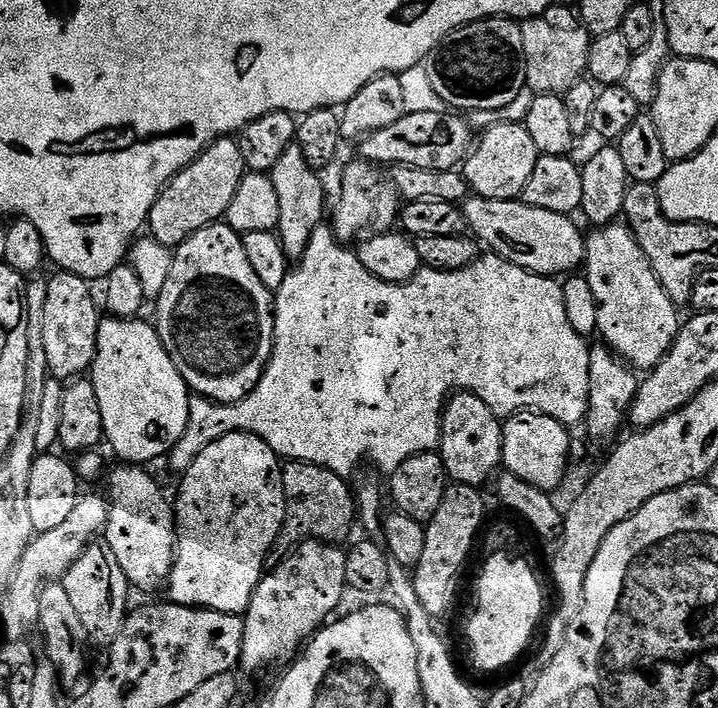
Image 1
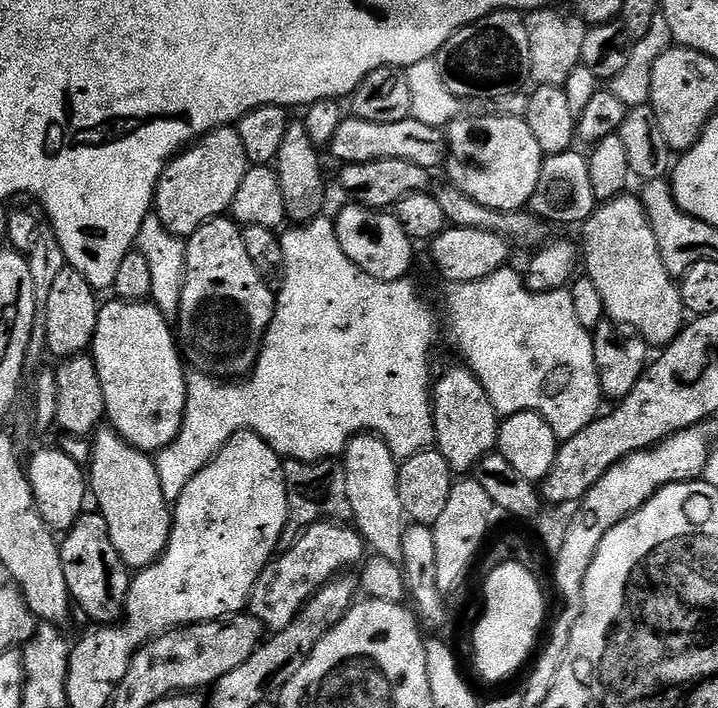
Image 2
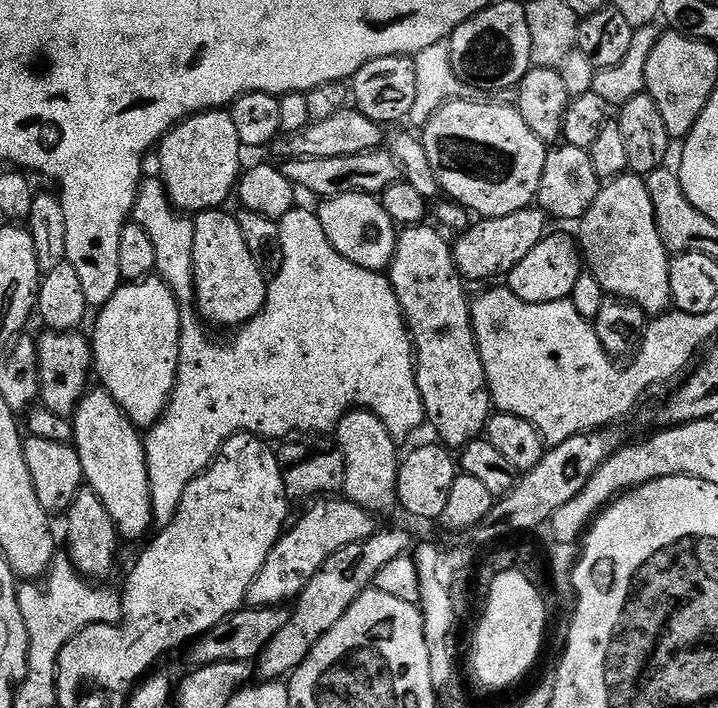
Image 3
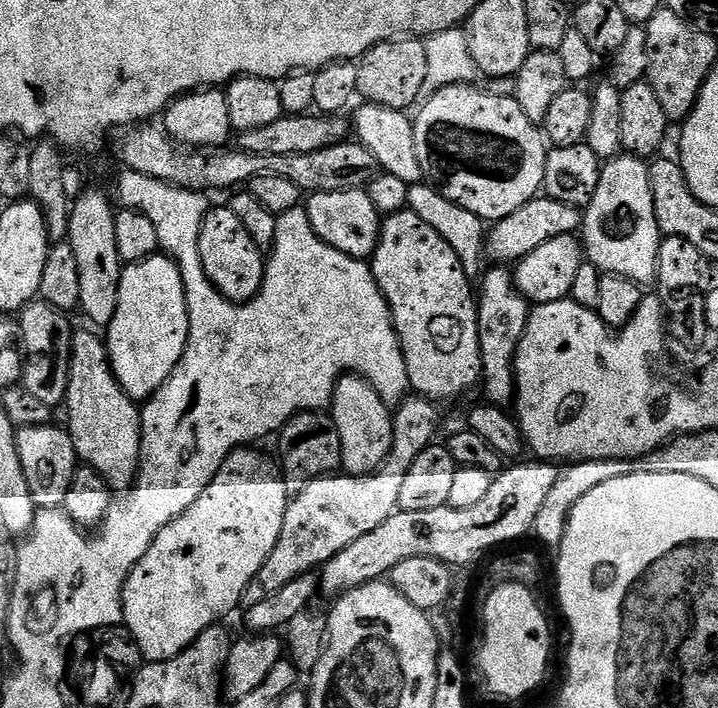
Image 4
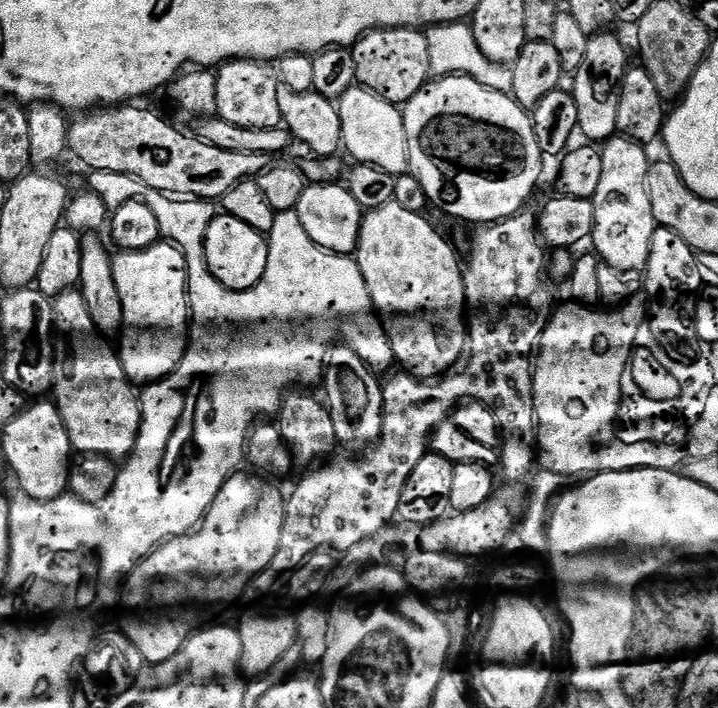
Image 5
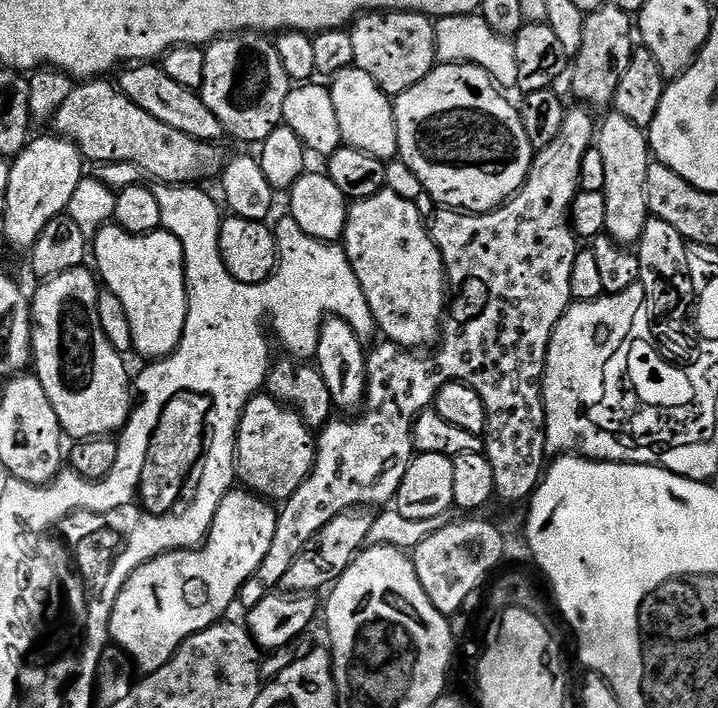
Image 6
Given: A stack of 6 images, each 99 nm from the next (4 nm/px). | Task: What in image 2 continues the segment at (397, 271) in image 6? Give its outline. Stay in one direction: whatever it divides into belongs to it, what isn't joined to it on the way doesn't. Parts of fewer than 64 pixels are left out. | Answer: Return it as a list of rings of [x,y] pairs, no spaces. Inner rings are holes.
[[[467,366],[452,368],[445,376],[437,375],[432,386],[432,417],[436,431],[435,451],[446,458],[453,473],[468,474],[476,464],[493,455],[500,433],[501,417],[497,416],[482,382]]]

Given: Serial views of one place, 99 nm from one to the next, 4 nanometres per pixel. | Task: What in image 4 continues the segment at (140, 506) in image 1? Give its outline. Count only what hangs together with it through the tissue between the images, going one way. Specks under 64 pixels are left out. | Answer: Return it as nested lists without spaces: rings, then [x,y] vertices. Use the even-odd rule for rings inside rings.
[[[76,330],[72,333],[67,408],[66,431],[74,442],[77,457],[87,467],[102,474],[113,493],[127,493],[136,483],[136,474],[140,471],[141,409],[116,381],[105,341],[92,332]]]

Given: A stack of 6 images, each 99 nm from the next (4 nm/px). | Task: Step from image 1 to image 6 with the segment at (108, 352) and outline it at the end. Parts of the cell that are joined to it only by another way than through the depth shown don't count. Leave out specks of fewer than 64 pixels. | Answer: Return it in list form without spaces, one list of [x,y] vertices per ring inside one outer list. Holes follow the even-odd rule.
[[[113,222],[107,224],[94,237],[94,260],[95,256],[94,268],[103,287],[112,292],[118,298],[118,302],[122,302],[122,310],[126,310],[135,355],[149,356],[147,359],[155,362],[175,352],[184,333],[188,313],[188,287],[184,277],[182,242],[178,242],[174,234],[163,230],[145,236],[135,236]]]

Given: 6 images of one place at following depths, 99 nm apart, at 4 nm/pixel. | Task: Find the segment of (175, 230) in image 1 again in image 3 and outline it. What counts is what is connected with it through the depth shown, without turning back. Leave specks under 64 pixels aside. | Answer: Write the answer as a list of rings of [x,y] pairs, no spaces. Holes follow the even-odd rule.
[[[209,110],[198,112],[169,130],[158,145],[160,172],[166,194],[173,208],[181,214],[205,212],[220,208],[235,193],[242,175],[240,152],[242,145],[231,111]]]

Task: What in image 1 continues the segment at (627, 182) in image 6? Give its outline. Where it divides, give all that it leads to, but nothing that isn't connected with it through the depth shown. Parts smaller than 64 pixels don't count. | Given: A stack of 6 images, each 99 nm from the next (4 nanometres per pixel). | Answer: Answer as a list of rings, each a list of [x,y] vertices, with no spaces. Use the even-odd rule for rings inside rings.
[[[613,222],[607,226],[597,227],[593,232],[596,233],[593,236],[589,235],[586,240],[586,275],[594,290],[594,298],[598,298],[596,331],[599,339],[633,369],[654,369],[662,362],[664,355],[672,349],[676,335],[680,332],[682,316],[676,313],[679,312],[678,306],[668,297],[662,282],[658,282],[654,274],[654,266],[650,266],[631,228],[623,223]]]

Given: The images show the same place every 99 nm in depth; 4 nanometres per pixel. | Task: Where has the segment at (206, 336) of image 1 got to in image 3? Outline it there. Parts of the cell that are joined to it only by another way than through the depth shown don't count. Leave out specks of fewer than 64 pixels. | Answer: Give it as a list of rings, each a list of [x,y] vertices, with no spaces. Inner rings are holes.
[[[211,208],[195,213],[192,220],[192,277],[200,319],[209,325],[217,324],[220,328],[236,330],[249,324],[264,309],[269,281],[262,270],[258,270],[242,238],[242,229],[238,227],[235,215],[224,211],[228,210]]]

